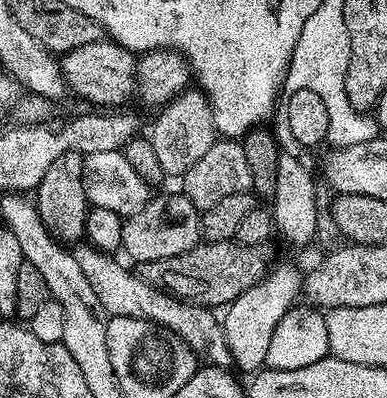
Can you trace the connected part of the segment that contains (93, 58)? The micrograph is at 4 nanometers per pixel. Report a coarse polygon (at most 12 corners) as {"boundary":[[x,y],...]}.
{"boundary":[[104,38],[61,57],[90,106],[136,96],[139,57]]}

